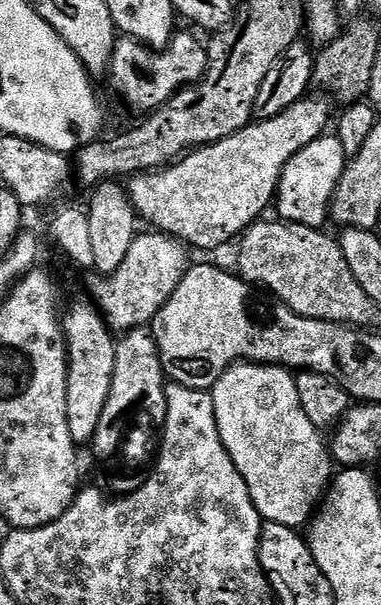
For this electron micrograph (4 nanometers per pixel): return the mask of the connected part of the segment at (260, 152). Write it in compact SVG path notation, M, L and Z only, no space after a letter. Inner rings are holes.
M306 96L299 99L279 116L250 121L248 126L244 126L230 138L210 142L207 146L199 146L164 168L132 175L128 179L127 189L129 198L133 201L133 209L144 221L146 218L153 225L150 227L154 231L180 238L190 247L198 246L201 250L217 250L220 246L227 245L233 237L234 241L264 215L261 213L268 206L270 209L274 205L277 185L287 160L291 160L291 156L307 148L307 144L311 144L330 129L330 103L324 97L321 97L322 99L313 97Z

